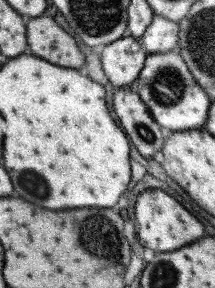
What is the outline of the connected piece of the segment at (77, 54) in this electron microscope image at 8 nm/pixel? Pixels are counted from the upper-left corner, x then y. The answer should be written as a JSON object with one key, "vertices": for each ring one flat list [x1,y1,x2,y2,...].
{"vertices":[[47,16,31,18,27,22,25,40,29,52,49,64,65,68,77,68,83,64,83,53,77,48,75,40]]}

